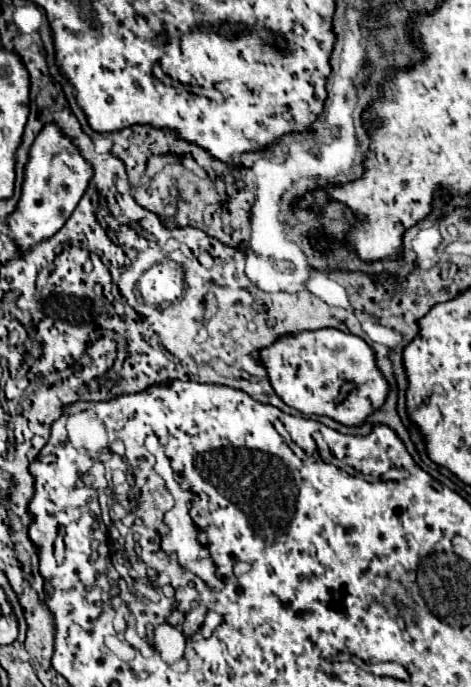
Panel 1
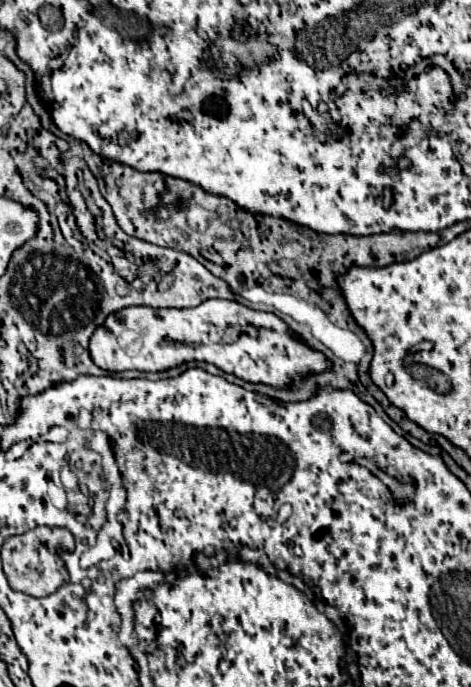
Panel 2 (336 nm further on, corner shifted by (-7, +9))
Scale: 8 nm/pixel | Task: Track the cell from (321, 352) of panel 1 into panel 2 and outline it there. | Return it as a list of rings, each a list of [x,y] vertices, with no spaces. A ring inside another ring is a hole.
[[[208,299],[192,309],[124,307],[110,313],[104,325],[94,331],[88,351],[94,365],[110,373],[126,369],[154,373],[186,361],[208,361],[244,381],[266,383],[278,389],[286,387],[294,375],[326,371],[330,367],[322,353],[298,343],[290,327],[274,313],[254,311],[228,299]]]

